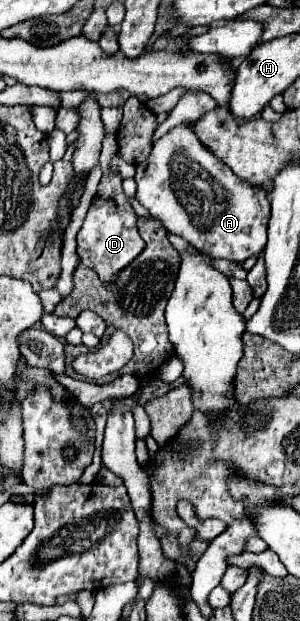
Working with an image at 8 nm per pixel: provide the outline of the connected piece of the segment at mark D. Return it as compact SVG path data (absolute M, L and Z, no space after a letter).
M106 135L102 143L102 153L100 153L100 165L102 165L102 181L98 185L98 193L92 199L92 205L88 209L88 215L84 219L82 229L78 231L78 257L88 265L90 269L96 269L102 281L112 281L116 273L128 265L138 253L144 249L144 241L138 233L136 227L136 213L132 211L124 191L122 191L122 179L120 175L106 175L108 165L112 155L118 151L118 143L114 135Z

